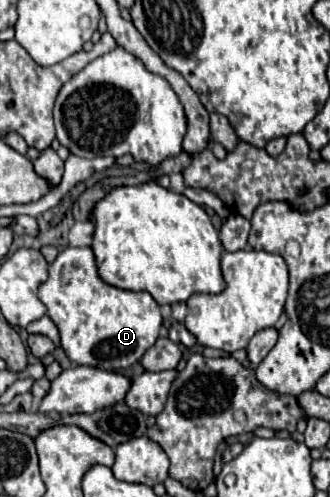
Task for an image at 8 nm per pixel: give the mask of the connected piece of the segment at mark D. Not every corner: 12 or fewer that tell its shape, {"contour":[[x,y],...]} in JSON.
{"contour":[[65,248],[39,298],[79,366],[123,370],[161,330],[149,292]]}

